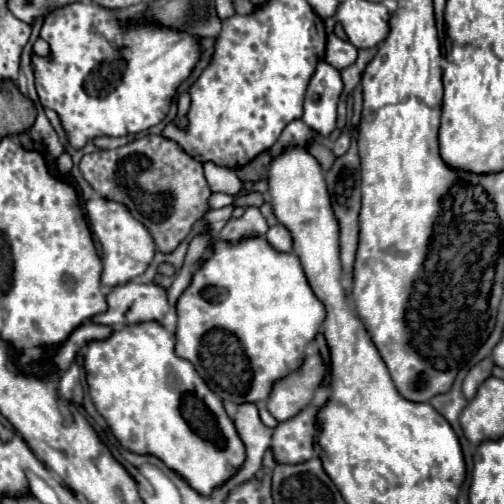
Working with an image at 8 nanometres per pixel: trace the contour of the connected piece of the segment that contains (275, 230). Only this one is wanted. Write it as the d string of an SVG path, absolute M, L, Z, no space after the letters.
M276 224L276 226L272 226L272 228L268 230L266 240L268 240L270 246L272 246L274 250L278 250L278 252L292 252L292 236L290 236L290 232L288 232L284 226L280 226L280 224Z

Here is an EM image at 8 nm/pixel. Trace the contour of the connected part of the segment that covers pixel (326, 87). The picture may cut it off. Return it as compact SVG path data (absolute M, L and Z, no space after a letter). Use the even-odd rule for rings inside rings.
M322 60L310 80L302 116L310 130L316 130L320 138L328 138L330 132L336 128L336 104L340 92L340 72Z

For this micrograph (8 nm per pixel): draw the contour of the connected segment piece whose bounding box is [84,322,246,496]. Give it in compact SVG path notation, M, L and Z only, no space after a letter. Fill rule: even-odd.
M156 322L134 324L116 330L104 342L90 342L84 360L88 392L116 440L128 452L160 458L198 494L210 496L214 488L224 486L244 466L246 450L222 400L206 386L188 360L174 354L174 346L176 336ZM184 392L194 392L208 402L226 436L227 447L208 448L208 444L200 444L192 436L192 429L179 412L179 400Z

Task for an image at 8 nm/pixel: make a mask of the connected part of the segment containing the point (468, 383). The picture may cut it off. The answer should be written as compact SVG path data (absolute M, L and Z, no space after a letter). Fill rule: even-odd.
M484 358L482 362L478 362L478 364L468 372L468 376L464 378L464 384L462 384L462 392L464 392L466 400L472 400L474 394L476 394L476 390L478 390L478 386L480 386L486 378L490 378L492 366L494 366L494 362L492 362L490 358Z

